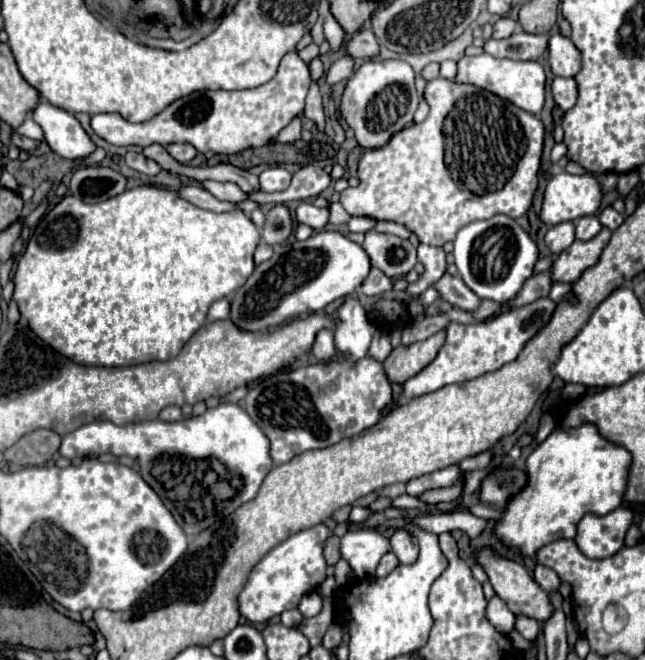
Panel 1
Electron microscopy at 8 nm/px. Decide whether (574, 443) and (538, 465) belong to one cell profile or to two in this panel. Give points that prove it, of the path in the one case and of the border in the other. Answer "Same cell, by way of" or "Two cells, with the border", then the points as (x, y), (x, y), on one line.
Same cell, by way of (535, 459)

